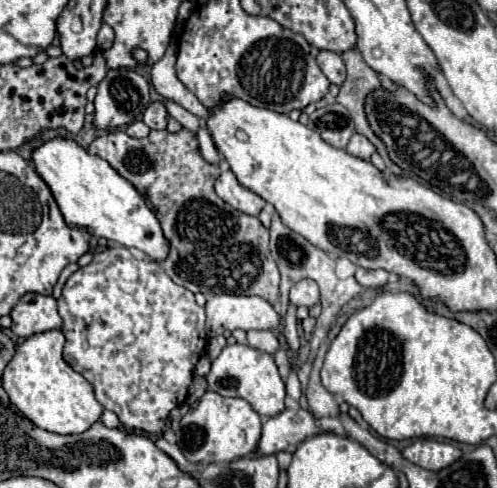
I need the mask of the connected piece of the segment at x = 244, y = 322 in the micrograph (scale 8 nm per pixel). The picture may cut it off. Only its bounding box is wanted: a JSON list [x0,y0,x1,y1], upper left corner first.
[205,295,281,335]

